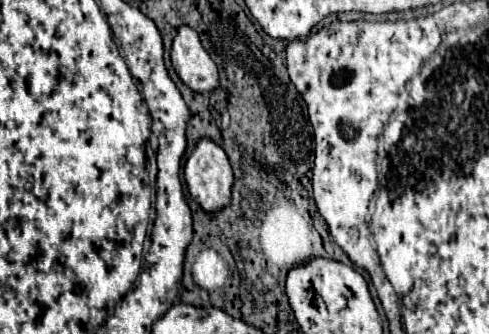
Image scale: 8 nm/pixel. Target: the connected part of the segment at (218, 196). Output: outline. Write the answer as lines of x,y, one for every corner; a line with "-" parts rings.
201,139
185,163
185,183
187,183
191,197
201,205
203,211
217,213
217,211
229,207
231,187
233,187
233,171
231,171
225,151
211,139

